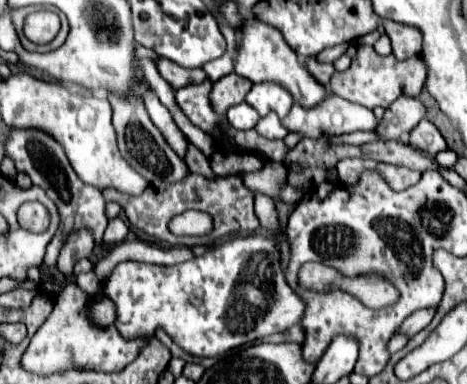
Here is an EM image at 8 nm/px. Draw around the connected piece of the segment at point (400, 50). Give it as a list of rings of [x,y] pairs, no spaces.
[[[383,19],[385,33],[391,37],[393,55],[397,59],[409,59],[421,51],[423,37],[415,27],[403,27],[403,23],[391,23],[391,19]]]

